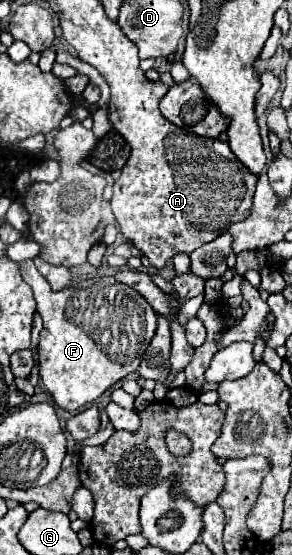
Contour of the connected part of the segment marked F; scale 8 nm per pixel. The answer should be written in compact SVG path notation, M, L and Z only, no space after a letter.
M32 260L20 262L20 272L32 286L38 314L44 320L40 332L40 378L60 408L78 412L112 384L138 370L142 352L146 352L156 332L158 314L134 288L106 276L54 292L46 278L36 274Z

